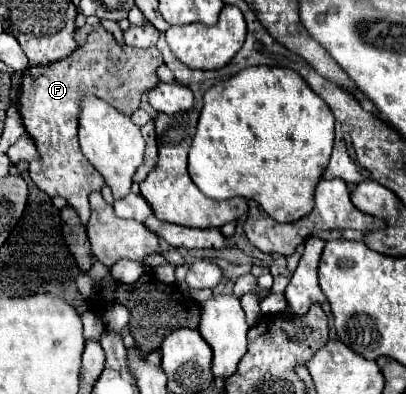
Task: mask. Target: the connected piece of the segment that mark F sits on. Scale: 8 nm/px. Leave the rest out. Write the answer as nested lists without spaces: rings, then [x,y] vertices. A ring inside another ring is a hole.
[[[95,26],[85,46],[77,48],[71,56],[53,62],[49,66],[27,68],[23,74],[19,114],[25,130],[35,140],[35,146],[41,154],[39,160],[31,162],[29,174],[31,180],[47,196],[63,196],[67,204],[79,214],[83,226],[89,222],[89,200],[87,196],[93,190],[101,190],[105,180],[91,166],[91,162],[81,154],[77,142],[77,116],[79,116],[79,98],[83,94],[95,94],[105,102],[111,102],[119,112],[131,116],[141,102],[141,96],[155,88],[159,82],[155,70],[163,64],[163,58],[157,48],[121,48],[103,26]]]

